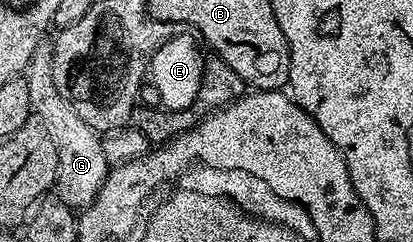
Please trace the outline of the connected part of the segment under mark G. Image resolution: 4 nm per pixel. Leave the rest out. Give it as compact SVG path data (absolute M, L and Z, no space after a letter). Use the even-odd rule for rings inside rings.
M41 43L34 51L28 68L24 70L26 87L30 87L30 103L35 120L46 127L46 135L54 143L58 151L58 171L56 172L55 196L63 205L68 205L73 211L82 211L100 194L104 180L108 178L110 166L106 159L106 151L102 151L101 134L74 111L74 107L58 91L54 83L54 63L51 44Z

